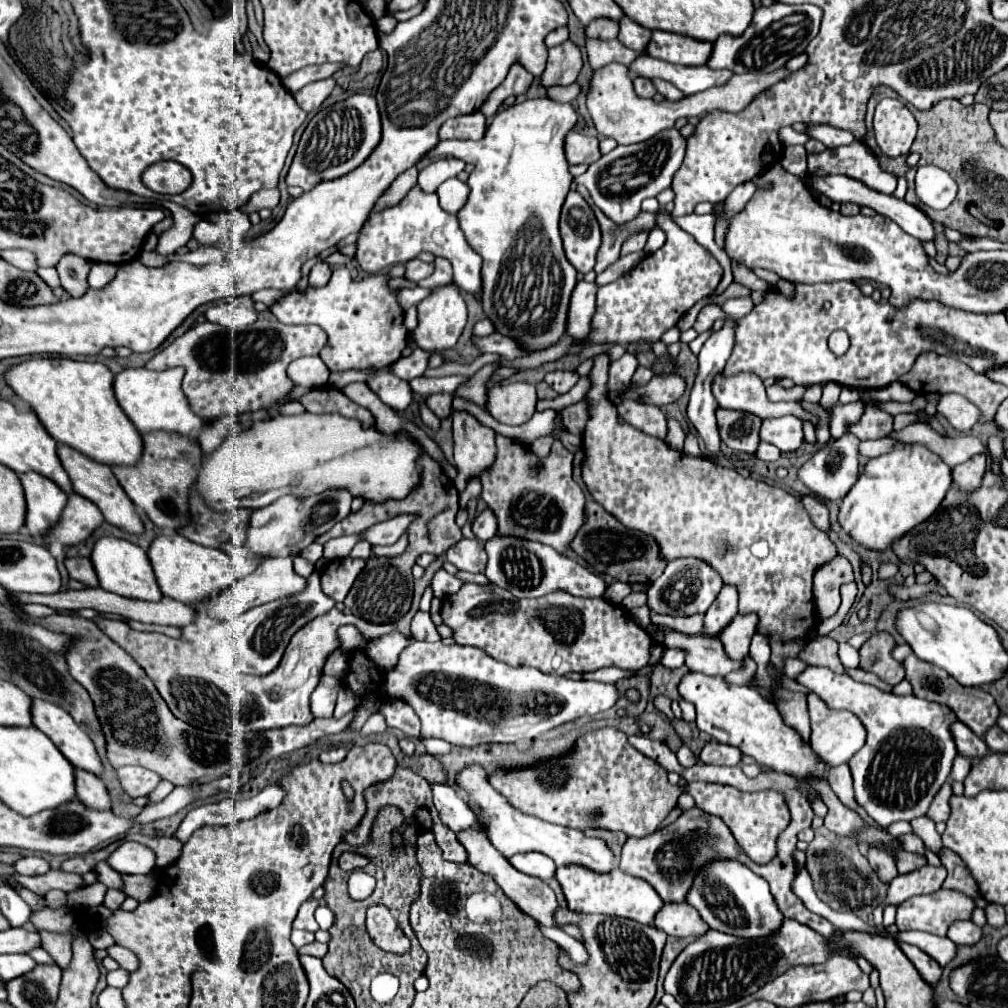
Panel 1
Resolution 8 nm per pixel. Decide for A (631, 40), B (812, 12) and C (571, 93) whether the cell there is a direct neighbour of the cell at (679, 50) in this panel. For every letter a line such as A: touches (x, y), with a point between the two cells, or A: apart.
A: touches (648, 41)
B: touches (711, 54)
C: apart

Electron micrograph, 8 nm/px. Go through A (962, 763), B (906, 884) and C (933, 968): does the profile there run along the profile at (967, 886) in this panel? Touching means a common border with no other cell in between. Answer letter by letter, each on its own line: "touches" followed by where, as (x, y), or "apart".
A: apart
B: touches (946, 874)
C: apart

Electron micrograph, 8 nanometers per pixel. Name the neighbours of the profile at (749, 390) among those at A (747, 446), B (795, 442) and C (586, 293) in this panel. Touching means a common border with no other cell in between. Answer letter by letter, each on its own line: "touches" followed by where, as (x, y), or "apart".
A: touches (741, 411)
B: touches (784, 415)
C: apart

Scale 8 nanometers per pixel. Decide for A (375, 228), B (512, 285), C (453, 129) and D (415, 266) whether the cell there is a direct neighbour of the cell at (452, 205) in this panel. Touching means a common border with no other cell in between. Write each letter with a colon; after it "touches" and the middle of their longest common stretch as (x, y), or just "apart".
A: touches (442, 206)
B: touches (466, 199)
C: apart
D: apart

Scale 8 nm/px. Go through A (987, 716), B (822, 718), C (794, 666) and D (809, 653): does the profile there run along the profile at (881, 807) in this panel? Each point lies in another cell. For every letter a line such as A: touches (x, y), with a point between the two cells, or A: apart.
A: touches (938, 703)
B: touches (848, 711)
C: touches (801, 672)
D: touches (828, 669)

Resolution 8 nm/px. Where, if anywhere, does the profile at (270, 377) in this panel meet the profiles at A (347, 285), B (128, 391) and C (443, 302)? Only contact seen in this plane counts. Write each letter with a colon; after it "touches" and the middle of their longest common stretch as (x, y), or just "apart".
A: touches (305, 324)
B: touches (181, 387)
C: apart

